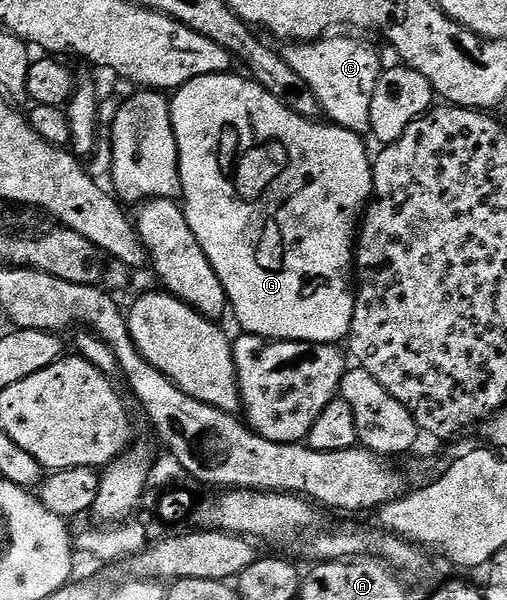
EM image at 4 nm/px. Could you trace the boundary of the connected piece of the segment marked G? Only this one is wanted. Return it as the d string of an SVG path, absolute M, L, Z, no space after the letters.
M230 72L208 74L192 78L192 82L183 84L173 93L170 100L172 110L172 126L178 143L178 165L182 179L181 203L188 218L188 226L192 226L192 234L196 234L196 242L204 250L208 262L212 262L212 270L220 278L226 291L232 316L238 319L243 333L251 336L262 336L265 340L299 340L305 344L338 344L345 341L350 334L350 323L354 317L354 298L356 284L352 277L356 272L356 233L360 228L360 217L369 205L374 191L374 169L372 152L366 149L361 135L339 124L305 120L300 114L288 110L268 90L264 90L245 75L234 76Z

